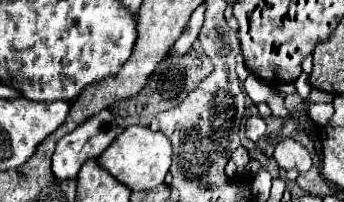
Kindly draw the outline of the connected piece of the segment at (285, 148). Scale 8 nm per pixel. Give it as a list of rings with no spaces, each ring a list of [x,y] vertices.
[[[290,137],[280,141],[280,143],[276,143],[274,159],[286,171],[296,169],[298,173],[308,173],[310,167],[312,167],[312,159],[310,159],[308,149],[302,147],[298,141],[290,139]]]

